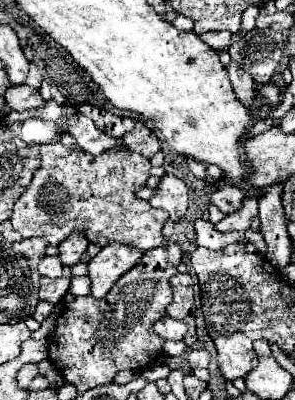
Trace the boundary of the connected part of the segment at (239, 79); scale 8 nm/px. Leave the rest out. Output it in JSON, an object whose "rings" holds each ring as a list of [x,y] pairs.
{"rings":[[[230,64],[228,66],[228,74],[230,74],[230,80],[232,80],[232,88],[238,96],[238,100],[244,104],[244,106],[250,106],[256,98],[256,90],[254,90],[254,80],[250,80],[250,76],[246,76],[246,72],[238,72],[236,70],[236,64]]]}

